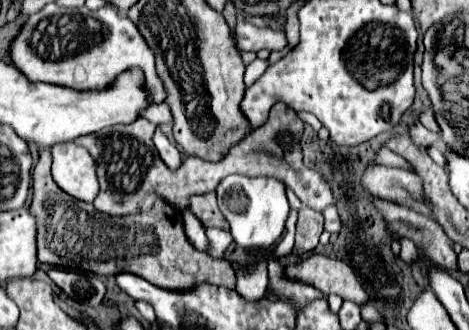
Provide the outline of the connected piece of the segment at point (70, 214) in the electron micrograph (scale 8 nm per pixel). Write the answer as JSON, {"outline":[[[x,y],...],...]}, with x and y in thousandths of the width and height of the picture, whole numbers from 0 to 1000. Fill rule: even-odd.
{"outline":[[[85,452],[85,482],[72,506],[72,597],[64,645],[77,658],[77,742],[81,791],[128,815],[175,815],[200,833],[286,827],[328,864],[354,876],[397,876],[422,852],[499,870],[503,839],[495,803],[473,779],[456,785],[414,755],[392,706],[384,633],[333,603],[328,627],[311,645],[239,658],[200,633],[196,615],[145,597],[119,548],[111,548],[111,470],[107,452]]]}

